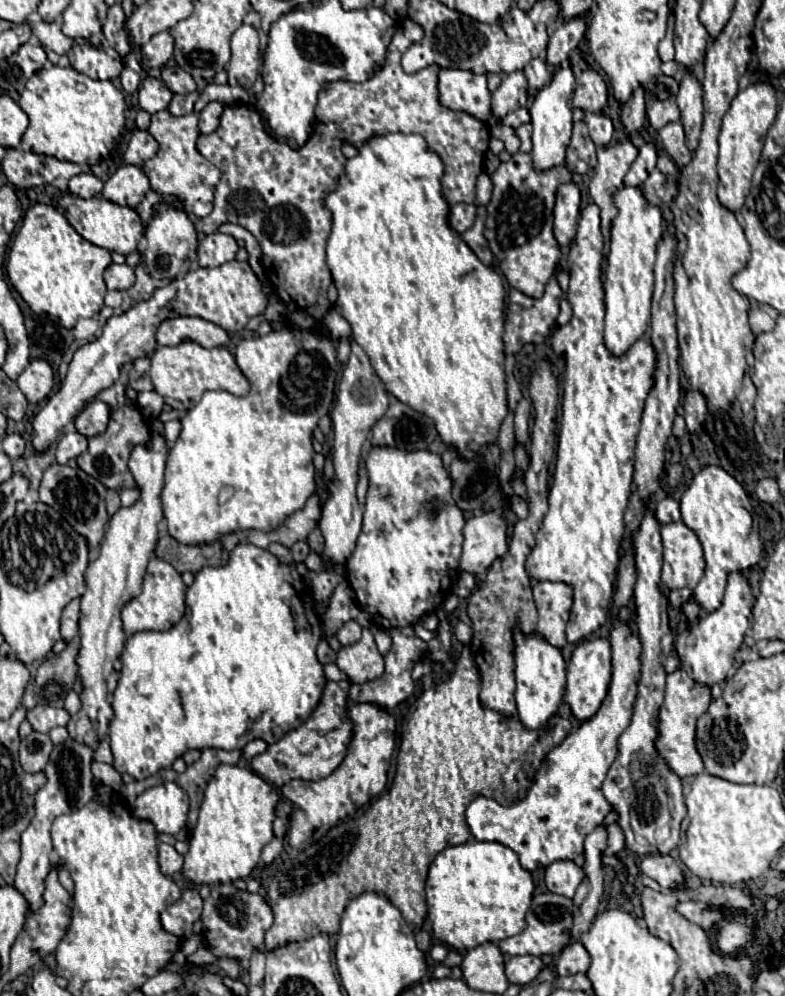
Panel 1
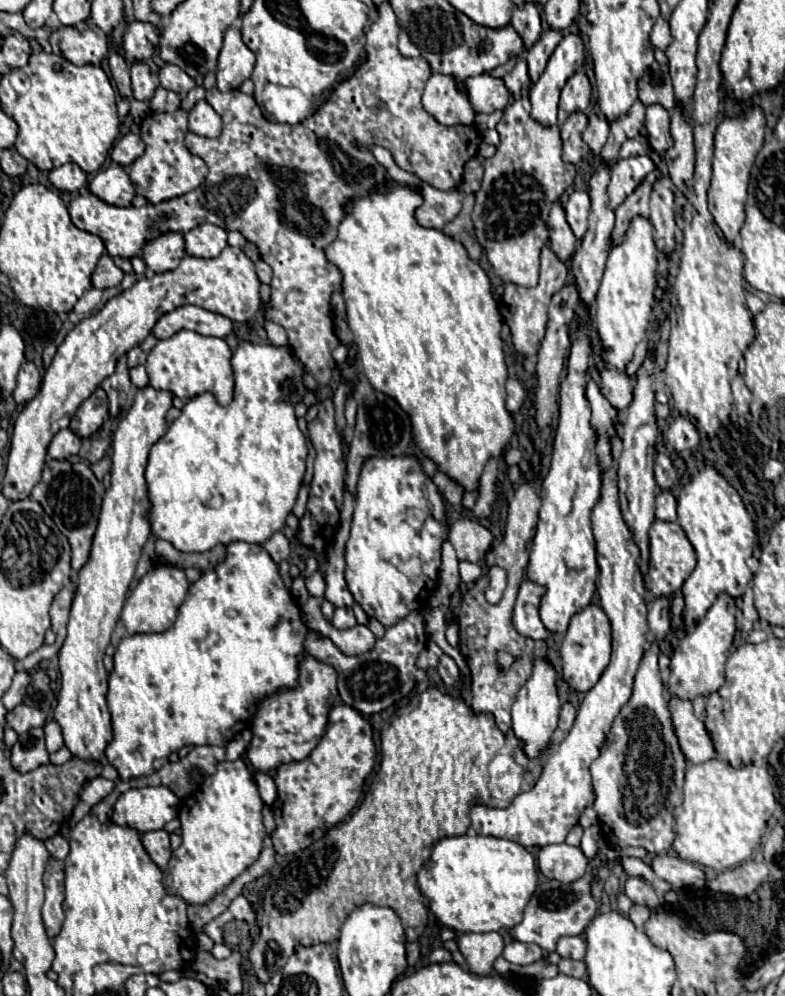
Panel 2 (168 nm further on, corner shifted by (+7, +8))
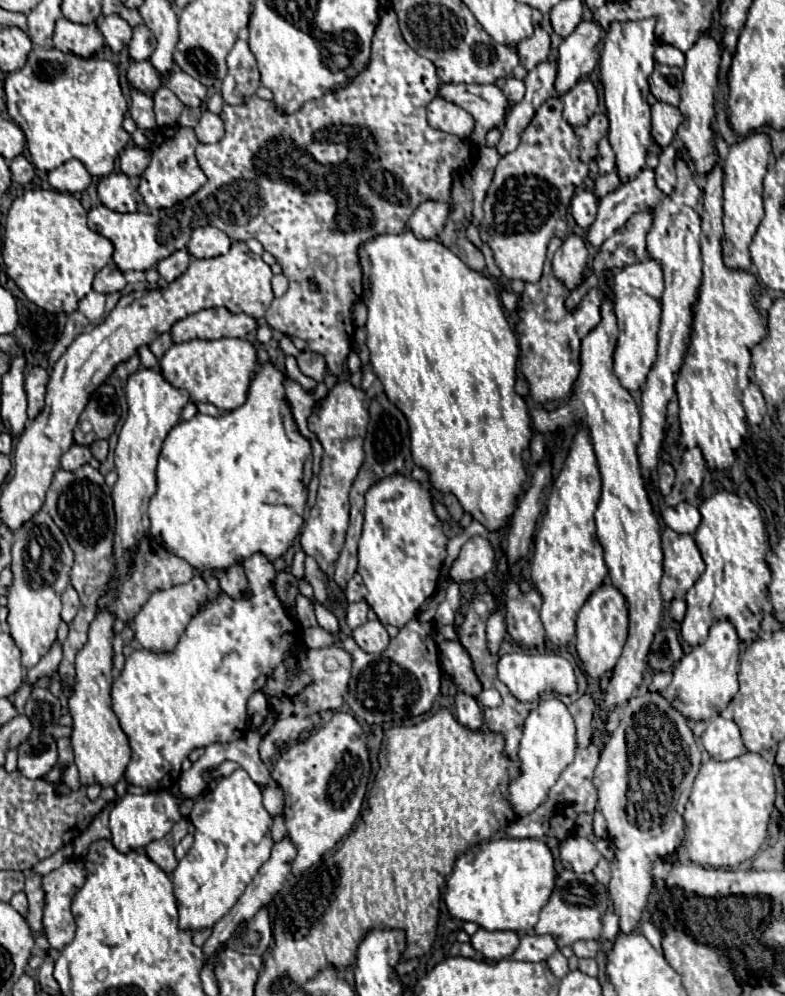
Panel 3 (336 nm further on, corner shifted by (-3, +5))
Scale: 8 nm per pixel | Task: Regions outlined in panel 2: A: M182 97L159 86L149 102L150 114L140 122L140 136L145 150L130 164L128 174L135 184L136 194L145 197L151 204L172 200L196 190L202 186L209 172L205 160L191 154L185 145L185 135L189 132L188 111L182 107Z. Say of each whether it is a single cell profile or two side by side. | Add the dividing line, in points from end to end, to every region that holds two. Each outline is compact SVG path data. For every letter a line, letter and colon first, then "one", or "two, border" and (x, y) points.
A: two, border (181, 107), (179, 106), (170, 112), (150, 111)

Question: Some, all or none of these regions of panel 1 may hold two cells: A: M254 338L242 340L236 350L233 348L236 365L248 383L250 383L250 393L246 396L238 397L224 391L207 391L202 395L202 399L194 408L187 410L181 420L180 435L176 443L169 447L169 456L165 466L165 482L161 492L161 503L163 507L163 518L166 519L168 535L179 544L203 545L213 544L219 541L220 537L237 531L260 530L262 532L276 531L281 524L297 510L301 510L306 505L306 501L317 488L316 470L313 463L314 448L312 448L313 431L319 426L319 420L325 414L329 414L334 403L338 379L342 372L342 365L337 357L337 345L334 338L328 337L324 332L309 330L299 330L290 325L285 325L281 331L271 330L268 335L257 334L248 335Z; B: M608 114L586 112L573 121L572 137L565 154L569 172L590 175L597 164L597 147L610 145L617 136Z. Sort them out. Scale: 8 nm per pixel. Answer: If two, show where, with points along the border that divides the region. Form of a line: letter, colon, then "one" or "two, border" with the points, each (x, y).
A: one
B: two, border (582, 117), (586, 124), (589, 138), (597, 146)

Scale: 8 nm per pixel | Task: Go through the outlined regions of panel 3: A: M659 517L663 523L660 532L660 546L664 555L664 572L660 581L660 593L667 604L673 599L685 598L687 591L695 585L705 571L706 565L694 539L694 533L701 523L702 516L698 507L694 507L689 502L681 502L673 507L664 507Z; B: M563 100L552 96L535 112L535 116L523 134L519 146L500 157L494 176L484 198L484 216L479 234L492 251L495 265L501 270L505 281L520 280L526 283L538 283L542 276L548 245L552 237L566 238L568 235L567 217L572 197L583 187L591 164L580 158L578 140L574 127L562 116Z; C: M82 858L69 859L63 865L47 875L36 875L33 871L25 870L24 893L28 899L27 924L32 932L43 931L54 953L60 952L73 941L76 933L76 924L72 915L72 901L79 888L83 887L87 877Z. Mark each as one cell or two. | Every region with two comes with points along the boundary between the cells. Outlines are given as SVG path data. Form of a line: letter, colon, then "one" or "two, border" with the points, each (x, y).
A: two, border (663, 525), (665, 524), (677, 532), (693, 536)
B: one
C: two, border (42, 876), (40, 889), (43, 894), (41, 915), (43, 930)

